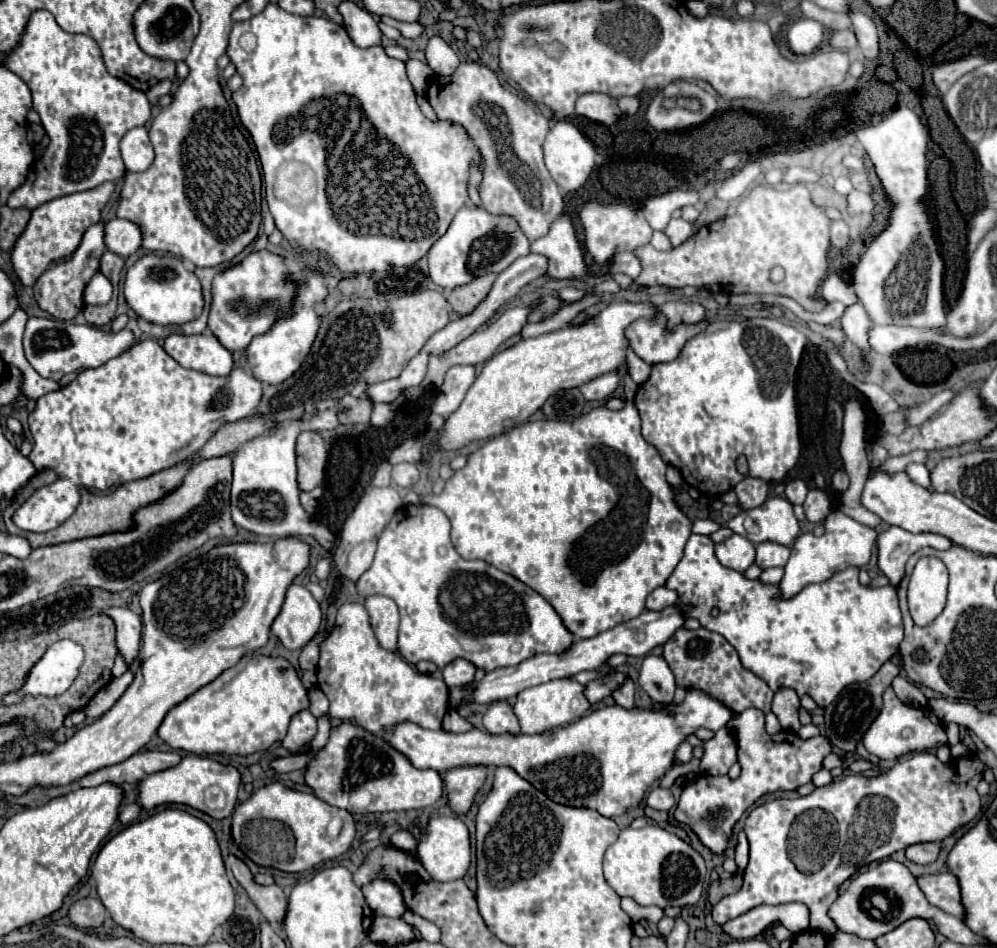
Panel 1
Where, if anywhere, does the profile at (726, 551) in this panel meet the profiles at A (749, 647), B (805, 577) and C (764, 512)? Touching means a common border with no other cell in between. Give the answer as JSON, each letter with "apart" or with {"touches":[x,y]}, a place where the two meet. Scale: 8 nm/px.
{"A":{"touches":[722,563]},"B":"apart","C":{"touches":[745,537]}}

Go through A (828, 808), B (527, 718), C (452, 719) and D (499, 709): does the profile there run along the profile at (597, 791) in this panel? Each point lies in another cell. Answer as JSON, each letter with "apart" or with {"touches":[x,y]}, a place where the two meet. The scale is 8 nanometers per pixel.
{"A":"apart","B":{"touches":[557,728]},"C":{"touches":[457,732]},"D":{"touches":[498,735]}}

